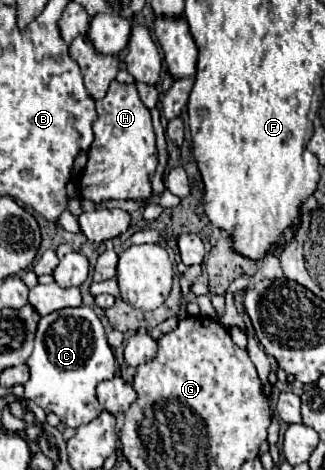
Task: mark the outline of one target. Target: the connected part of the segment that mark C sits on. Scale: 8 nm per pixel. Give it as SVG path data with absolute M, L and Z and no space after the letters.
M68 307L40 319L30 359L30 379L24 383L26 399L54 413L66 427L80 427L94 421L104 407L96 399L96 385L116 375L116 359L106 341L104 325L92 307Z

